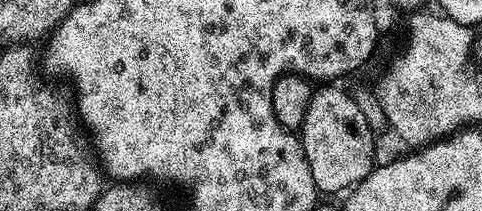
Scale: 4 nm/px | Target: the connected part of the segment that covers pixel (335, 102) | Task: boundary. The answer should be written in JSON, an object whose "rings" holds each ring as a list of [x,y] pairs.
{"rings":[[[321,87],[314,92],[311,107],[307,107],[307,119],[303,119],[299,130],[307,167],[311,167],[311,179],[315,179],[315,187],[321,195],[344,194],[375,168],[373,133],[364,111],[351,94],[333,88],[337,87]]]}

